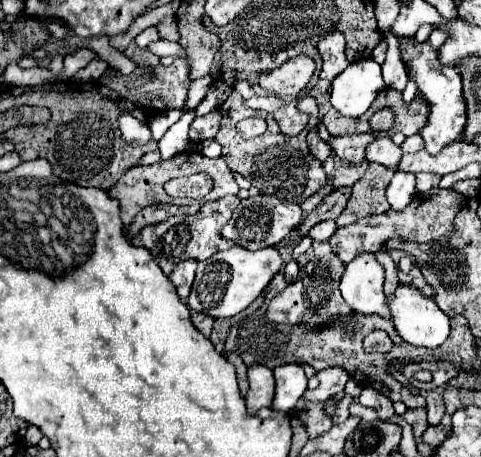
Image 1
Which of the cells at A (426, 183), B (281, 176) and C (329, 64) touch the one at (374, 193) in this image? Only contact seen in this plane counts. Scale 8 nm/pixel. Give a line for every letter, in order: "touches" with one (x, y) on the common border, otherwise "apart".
A: apart
B: apart
C: apart

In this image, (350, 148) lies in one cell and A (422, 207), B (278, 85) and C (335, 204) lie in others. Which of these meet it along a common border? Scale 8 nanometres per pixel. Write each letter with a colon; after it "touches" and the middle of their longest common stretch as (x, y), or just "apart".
A: apart
B: apart
C: apart

